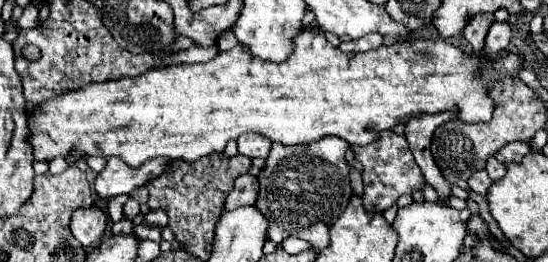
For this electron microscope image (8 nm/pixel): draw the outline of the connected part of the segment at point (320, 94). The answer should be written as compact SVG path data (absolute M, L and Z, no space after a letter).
M305 30L295 38L295 52L283 64L259 60L235 46L229 52L219 52L217 58L209 62L153 68L135 78L87 84L65 92L59 98L45 100L43 104L33 106L29 114L29 142L33 146L33 158L41 162L51 162L57 156L67 160L85 156L101 156L107 160L117 156L131 168L137 168L155 156L195 162L211 152L223 152L229 140L237 140L245 132L267 136L285 146L311 144L325 136L339 136L351 146L369 144L369 136L405 124L423 112L435 114L459 108L459 120L463 122L491 120L493 104L487 96L489 84L501 80L505 74L517 76L523 66L519 64L517 54L505 52L495 64L483 68L479 80L475 80L475 68L479 68L479 58L471 58L461 48L443 40L413 40L379 46L365 54L343 54L337 46L325 40L323 32Z

